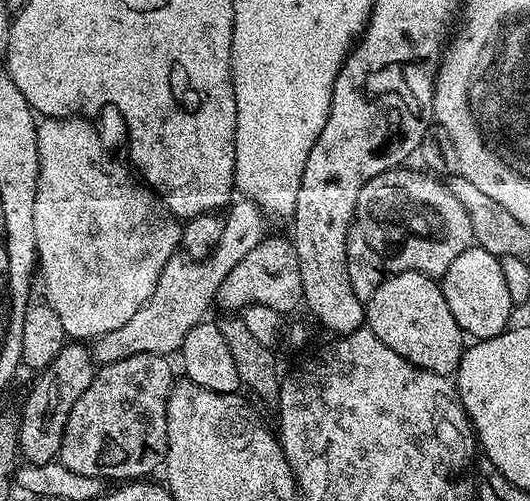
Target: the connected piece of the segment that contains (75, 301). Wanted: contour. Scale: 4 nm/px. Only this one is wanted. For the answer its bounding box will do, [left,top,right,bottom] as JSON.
[32,107,182,342]

